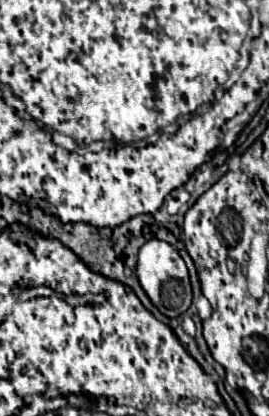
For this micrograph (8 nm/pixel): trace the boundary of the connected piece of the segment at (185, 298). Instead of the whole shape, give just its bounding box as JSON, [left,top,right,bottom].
[136,240,192,318]

